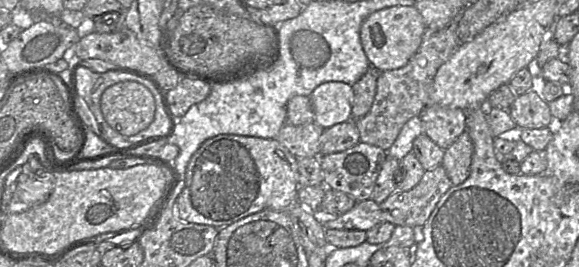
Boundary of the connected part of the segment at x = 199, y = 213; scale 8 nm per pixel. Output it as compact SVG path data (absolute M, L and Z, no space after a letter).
M217 135L207 139L190 159L184 189L175 202L182 221L224 228L263 210L285 211L298 202L298 159L276 139L241 135Z

